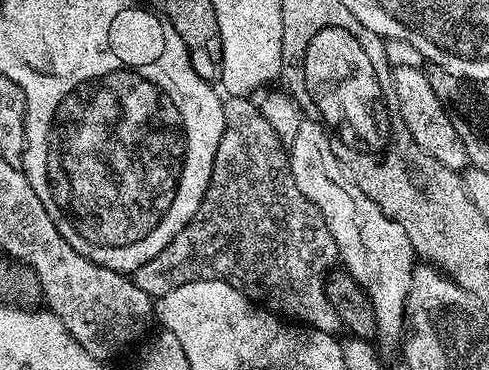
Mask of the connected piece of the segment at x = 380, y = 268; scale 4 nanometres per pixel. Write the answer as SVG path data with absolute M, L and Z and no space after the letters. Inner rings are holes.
M304 119L300 123L297 137L289 144L289 156L297 188L321 211L339 248L342 268L351 274L372 301L378 348L384 354L398 354L403 344L409 283L417 264L415 248L409 243L409 235L405 235L405 227L386 217L381 207L355 185L337 155L333 155L327 131L318 120Z

